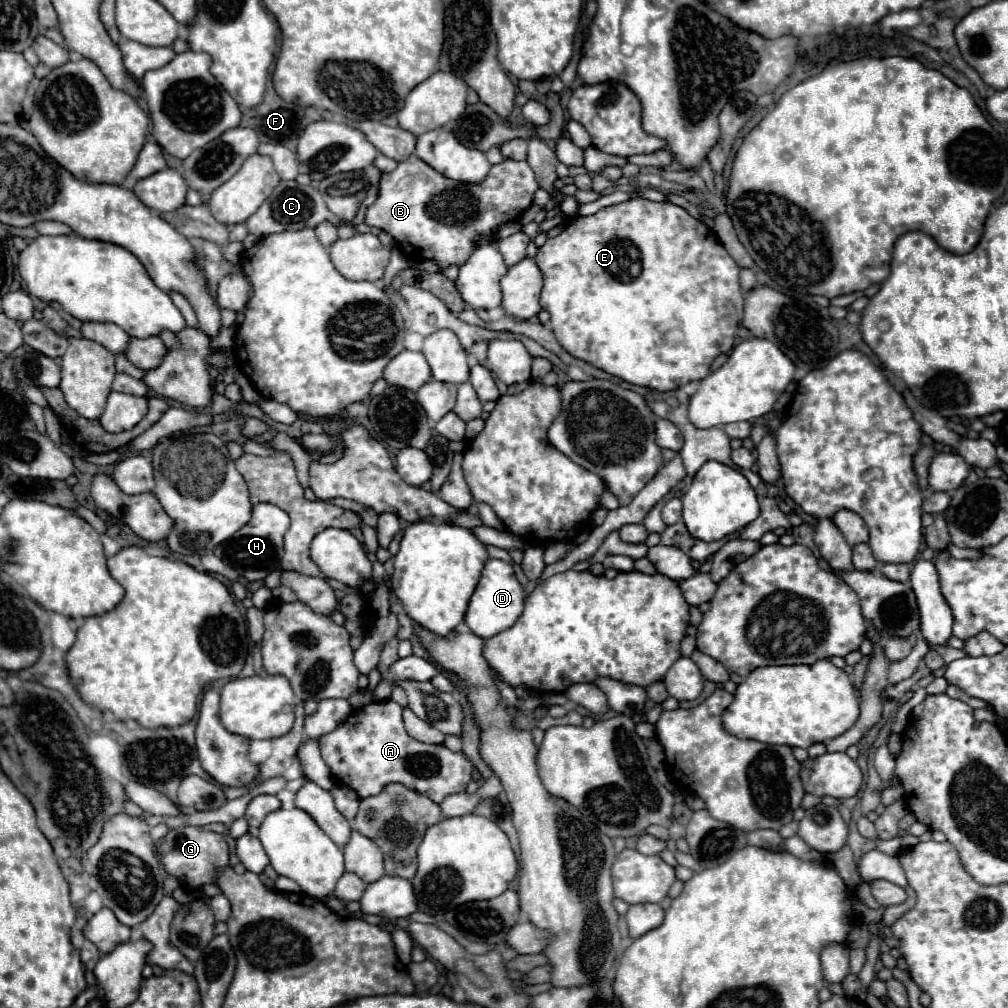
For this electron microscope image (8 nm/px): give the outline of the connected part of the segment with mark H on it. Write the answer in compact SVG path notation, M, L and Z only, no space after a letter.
M257 503L253 505L251 521L229 539L229 545L225 541L219 547L219 555L225 563L229 561L229 567L233 567L249 583L263 581L271 571L279 569L279 561L283 553L283 535L287 529L289 529L289 515L283 509L271 503Z

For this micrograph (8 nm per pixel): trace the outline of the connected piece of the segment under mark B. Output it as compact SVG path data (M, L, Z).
M411 155L395 171L381 177L379 197L367 209L365 223L387 231L405 255L435 259L445 269L447 265L463 265L477 241L491 235L495 227L517 221L533 203L537 189L535 173L527 161L505 159L491 167L483 183L469 185L447 179L417 155Z

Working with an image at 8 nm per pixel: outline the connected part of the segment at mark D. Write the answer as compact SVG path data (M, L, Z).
M489 559L483 567L479 585L469 601L469 609L465 613L465 623L469 625L469 629L475 635L489 639L489 637L497 635L499 631L511 627L517 621L517 617L523 611L523 601L525 601L525 593L523 593L523 587L513 573L513 567L507 561Z

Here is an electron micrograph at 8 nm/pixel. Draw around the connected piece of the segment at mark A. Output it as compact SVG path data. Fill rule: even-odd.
M373 701L349 715L335 731L319 739L321 755L335 779L341 785L349 785L361 799L377 795L389 783L401 783L435 803L441 803L445 795L465 791L471 781L473 763L463 751L449 751L445 745L425 745L407 735L401 719L401 707L387 701ZM413 779L413 781L397 781Z

